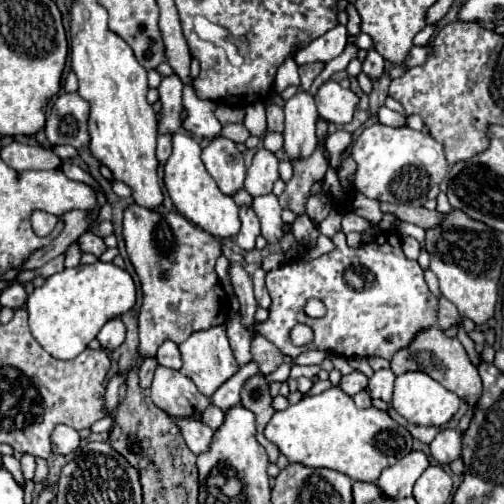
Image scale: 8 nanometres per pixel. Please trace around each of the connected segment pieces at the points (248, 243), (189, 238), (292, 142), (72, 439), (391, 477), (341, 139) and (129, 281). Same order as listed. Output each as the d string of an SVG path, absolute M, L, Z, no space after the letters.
M241 206L239 208L239 218L241 218L241 230L237 234L237 244L243 250L253 250L255 248L255 240L261 234L261 226L259 226L259 218L253 212L251 206Z
M137 204L127 206L123 214L123 238L143 288L139 312L139 354L143 358L155 356L165 340L181 344L193 332L227 320L231 304L215 274L215 258L221 254L219 238L199 230L179 212L161 214Z
M299 92L285 104L285 132L283 150L293 160L309 158L317 148L315 122L319 114L309 92Z
M59 424L51 434L51 448L53 454L71 454L79 448L79 432L71 426Z
M411 452L403 456L395 466L389 466L379 476L377 484L383 494L391 498L405 498L413 494L413 484L429 466L429 458L423 452Z
M338 130L330 135L326 141L331 166L336 171L339 167L341 152L352 142L352 134L345 130Z
M95 262L95 264L79 264L75 268L65 268L45 280L41 288L35 288L33 294L27 300L27 312L29 312L29 328L33 338L53 356L59 360L71 360L77 354L81 354L87 344L99 334L105 322L111 318L117 318L131 310L135 306L135 282L131 274L113 262Z

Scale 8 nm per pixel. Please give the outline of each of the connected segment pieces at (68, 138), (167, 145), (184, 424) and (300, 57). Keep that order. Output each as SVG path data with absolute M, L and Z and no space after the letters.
M63 94L53 104L53 110L45 124L47 140L53 146L69 144L75 148L87 146L91 136L87 130L89 106L79 94Z
M161 134L157 138L157 160L161 162L161 166L167 162L169 154L171 154L171 134Z
M175 418L181 428L181 434L193 454L203 454L213 442L213 430L199 422L197 418Z
M338 24L327 34L323 34L321 38L317 38L315 42L311 42L303 50L299 50L299 54L295 54L295 62L299 66L313 64L313 62L329 62L343 52L343 48L347 44L347 37L346 27Z

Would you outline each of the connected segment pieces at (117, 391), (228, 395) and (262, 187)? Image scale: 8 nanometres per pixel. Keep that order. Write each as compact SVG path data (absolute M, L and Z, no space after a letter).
M121 374L113 376L107 384L107 392L105 392L105 408L107 412L111 412L121 400L123 400L123 394L125 394L125 378Z
M249 362L245 366L239 368L239 372L235 376L231 376L213 396L211 396L211 402L215 406L219 406L221 410L229 410L231 406L235 406L239 402L239 394L241 394L241 388L243 384L253 378L255 374L259 374L259 368L255 362Z
M259 148L251 168L247 170L247 178L245 178L245 190L257 198L263 194L271 194L273 184L279 180L279 172L277 172L277 158L275 154Z

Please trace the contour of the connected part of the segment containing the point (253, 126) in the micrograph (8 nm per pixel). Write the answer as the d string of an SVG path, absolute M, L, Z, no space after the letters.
M255 102L255 104L245 106L243 124L253 136L261 138L265 134L265 104L263 102Z

